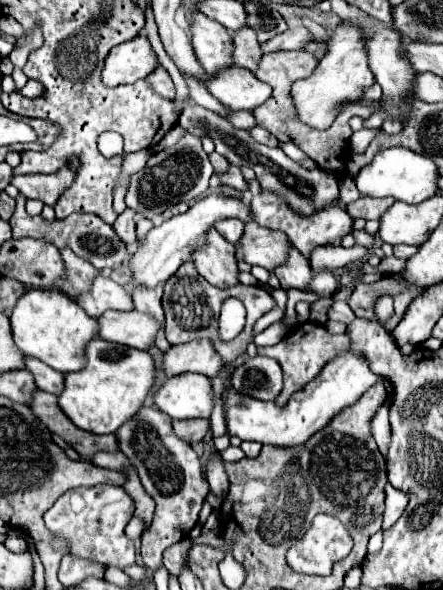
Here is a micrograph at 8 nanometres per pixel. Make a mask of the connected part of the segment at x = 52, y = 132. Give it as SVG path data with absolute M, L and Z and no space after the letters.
M27 118L27 124L33 126L33 130L37 132L37 136L39 136L37 142L39 142L39 146L41 146L43 150L47 150L47 148L57 140L57 136L61 134L59 124L51 122L51 120L35 120L35 118Z

